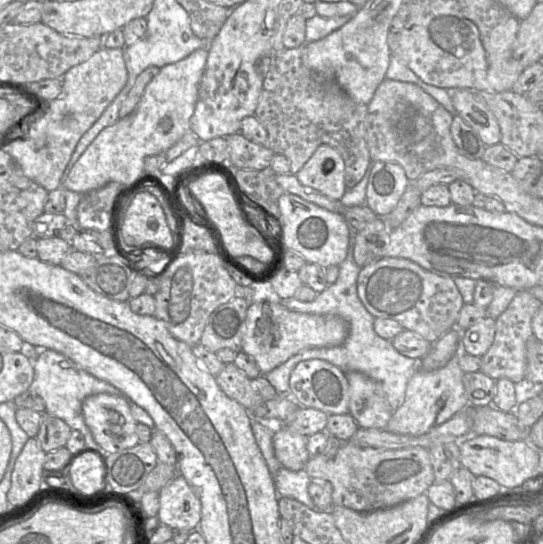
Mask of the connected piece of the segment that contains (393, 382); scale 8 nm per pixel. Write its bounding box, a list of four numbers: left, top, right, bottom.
[264,224,419,411]

